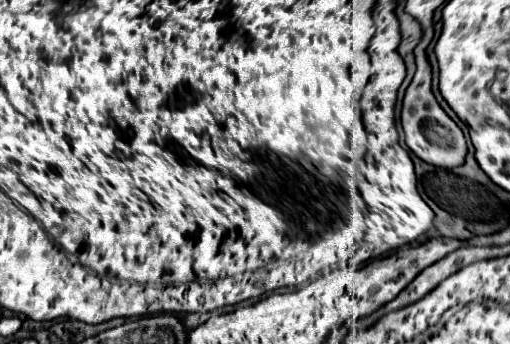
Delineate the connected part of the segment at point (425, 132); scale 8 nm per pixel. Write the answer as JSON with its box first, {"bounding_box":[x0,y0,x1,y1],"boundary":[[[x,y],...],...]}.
{"bounding_box":[400,56,466,168],"boundary":[[[416,56],[416,74],[412,78],[412,84],[408,86],[404,100],[402,100],[402,112],[400,122],[404,128],[404,142],[406,146],[426,164],[438,166],[438,168],[456,168],[464,164],[466,156],[466,140],[462,130],[454,120],[448,118],[448,114],[438,106],[430,86],[432,86],[432,68],[426,56]]]}

